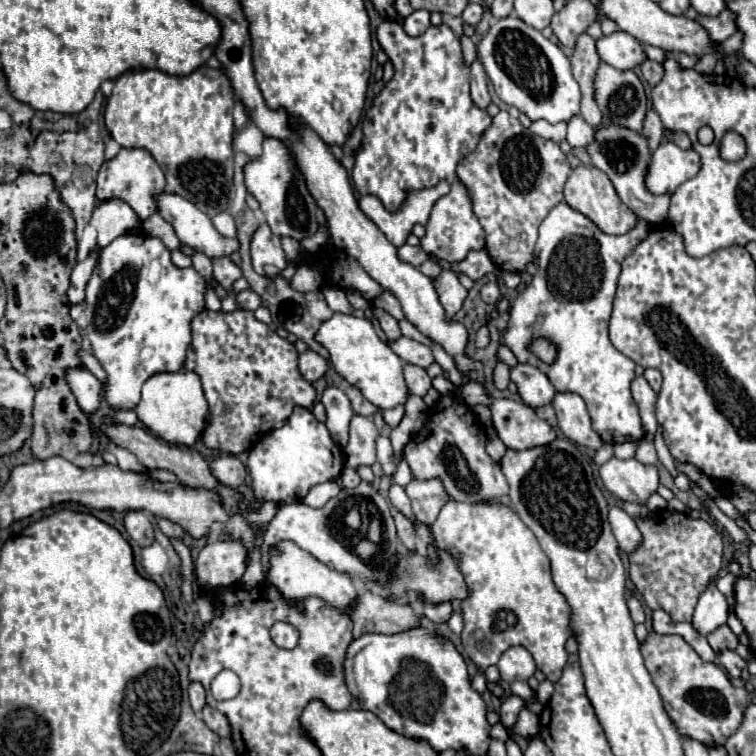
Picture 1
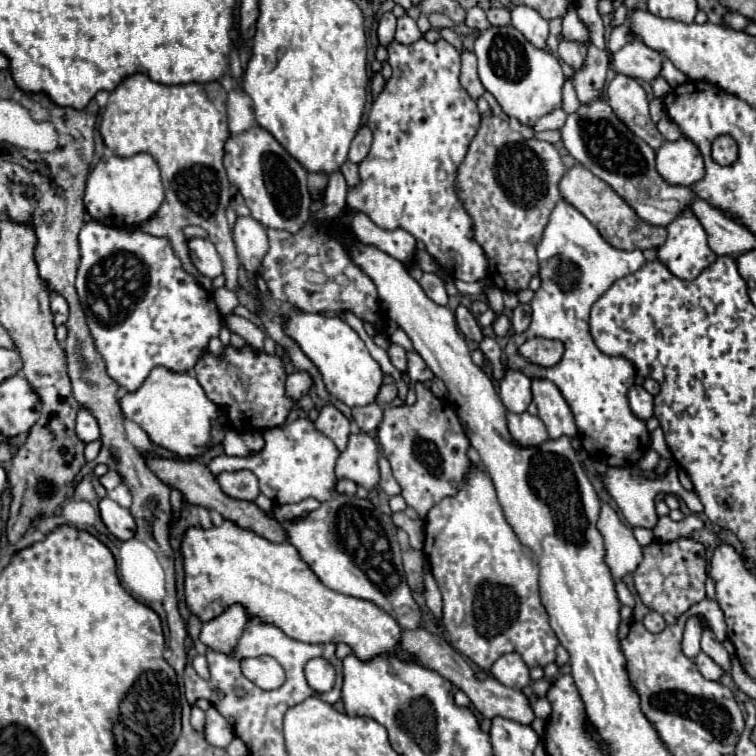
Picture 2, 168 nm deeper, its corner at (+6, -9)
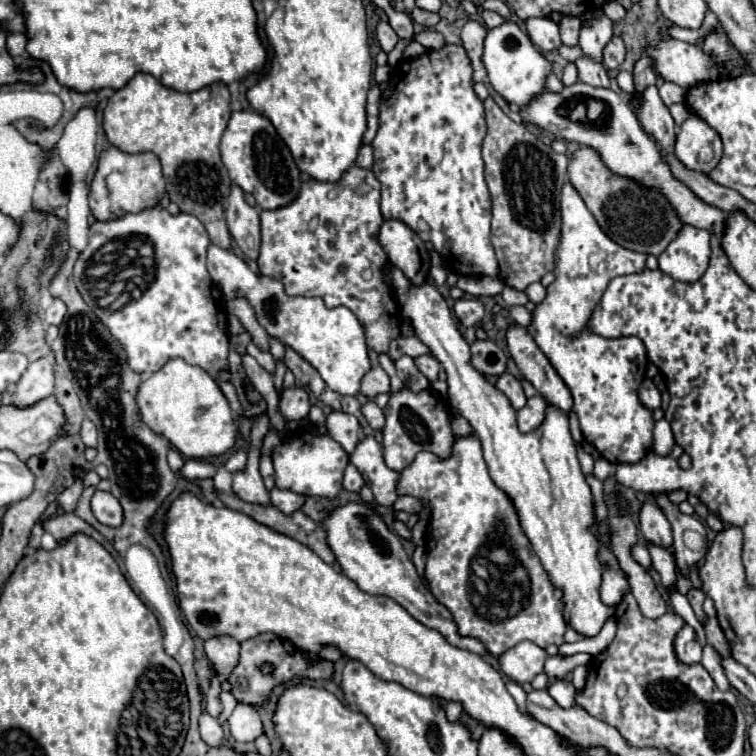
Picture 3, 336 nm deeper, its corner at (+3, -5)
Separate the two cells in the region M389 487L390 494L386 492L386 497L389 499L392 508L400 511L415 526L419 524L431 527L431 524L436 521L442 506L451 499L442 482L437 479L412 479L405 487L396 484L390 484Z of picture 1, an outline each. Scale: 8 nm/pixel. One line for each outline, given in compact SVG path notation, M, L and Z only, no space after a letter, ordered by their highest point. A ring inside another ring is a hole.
M412 479L405 486L405 492L412 503L417 523L429 527L436 521L442 506L451 499L442 482L437 479Z
M390 484L390 494L386 492L386 497L389 499L392 508L400 511L412 524L418 525L415 513L413 513L412 503L409 496L405 492L405 487L396 484Z

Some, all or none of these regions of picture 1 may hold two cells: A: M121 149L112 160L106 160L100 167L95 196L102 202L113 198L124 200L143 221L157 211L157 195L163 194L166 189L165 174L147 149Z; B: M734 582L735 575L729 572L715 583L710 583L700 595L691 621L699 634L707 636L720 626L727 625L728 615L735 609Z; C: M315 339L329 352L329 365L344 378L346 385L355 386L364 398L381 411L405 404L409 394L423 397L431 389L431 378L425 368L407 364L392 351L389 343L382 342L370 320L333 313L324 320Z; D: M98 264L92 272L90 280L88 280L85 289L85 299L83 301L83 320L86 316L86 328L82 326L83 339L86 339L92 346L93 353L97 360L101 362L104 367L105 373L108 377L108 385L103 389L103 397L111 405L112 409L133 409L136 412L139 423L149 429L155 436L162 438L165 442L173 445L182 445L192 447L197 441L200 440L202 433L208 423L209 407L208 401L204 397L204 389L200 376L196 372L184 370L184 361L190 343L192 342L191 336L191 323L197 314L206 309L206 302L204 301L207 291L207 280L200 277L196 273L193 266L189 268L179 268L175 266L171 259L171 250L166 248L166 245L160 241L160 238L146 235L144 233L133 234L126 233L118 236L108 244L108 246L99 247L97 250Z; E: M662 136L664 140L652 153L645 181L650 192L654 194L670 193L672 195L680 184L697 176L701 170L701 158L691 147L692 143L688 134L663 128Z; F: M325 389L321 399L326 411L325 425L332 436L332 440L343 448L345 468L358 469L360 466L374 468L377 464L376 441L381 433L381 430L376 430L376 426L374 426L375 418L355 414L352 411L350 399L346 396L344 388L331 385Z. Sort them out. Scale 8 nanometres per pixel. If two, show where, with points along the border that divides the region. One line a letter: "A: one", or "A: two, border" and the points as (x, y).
A: one
B: two, border (716, 582), (715, 585), (725, 598), (729, 612)
C: two, border (405, 363), (402, 369), (402, 377), (409, 393)
D: two, border (183, 369), (154, 373), (142, 385), (139, 399), (133, 408)
E: two, border (664, 140), (673, 141), (683, 149), (691, 147)
F: two, border (355, 414), (349, 421), (347, 443), (343, 449)

